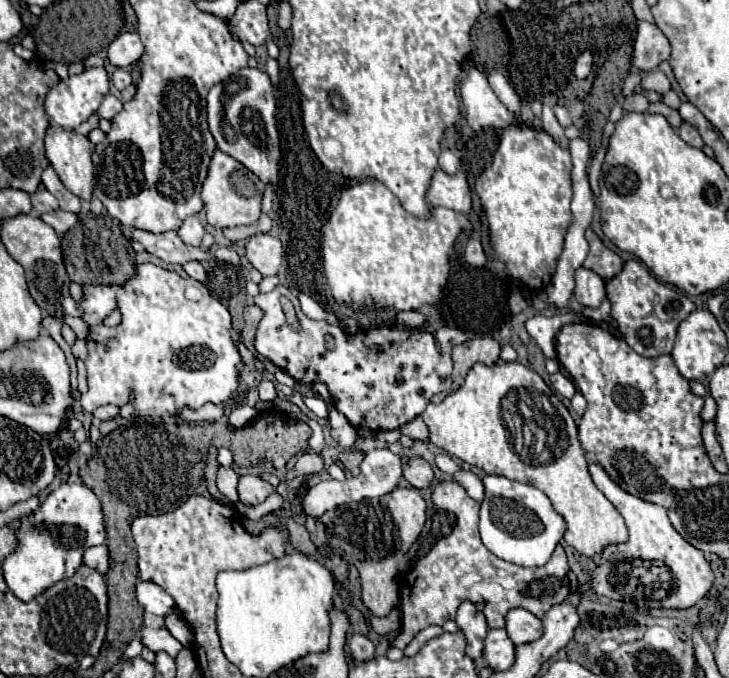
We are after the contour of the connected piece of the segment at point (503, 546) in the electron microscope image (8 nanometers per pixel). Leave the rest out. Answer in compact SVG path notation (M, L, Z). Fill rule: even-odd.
M485 474L481 482L485 486L485 506L479 516L483 544L501 560L517 566L545 566L565 534L565 520L555 512L551 500L539 488L505 476Z

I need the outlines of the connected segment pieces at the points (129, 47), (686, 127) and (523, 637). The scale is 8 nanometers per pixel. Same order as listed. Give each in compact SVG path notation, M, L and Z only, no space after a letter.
M121 32L107 48L107 58L109 64L115 68L125 68L131 66L141 58L141 40L135 32Z
M683 122L683 124L679 126L677 134L679 134L679 136L681 136L681 140L685 140L687 144L691 144L691 146L695 146L695 148L703 148L703 140L701 140L701 136L699 136L697 128L695 128L695 126L691 126L689 122Z
M513 608L505 616L505 632L515 646L535 642L543 634L543 624L531 612L523 608Z

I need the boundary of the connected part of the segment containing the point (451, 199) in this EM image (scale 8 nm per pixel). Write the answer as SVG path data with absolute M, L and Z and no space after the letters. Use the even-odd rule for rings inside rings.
M437 168L425 198L431 206L445 206L455 212L467 214L471 210L471 196L465 172L459 170L455 176L449 176Z

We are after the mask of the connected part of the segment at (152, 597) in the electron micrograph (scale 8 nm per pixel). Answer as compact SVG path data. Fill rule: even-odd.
M145 580L137 582L137 600L143 604L147 612L157 614L157 616L167 616L175 612L173 598L161 586L153 582L145 582Z

